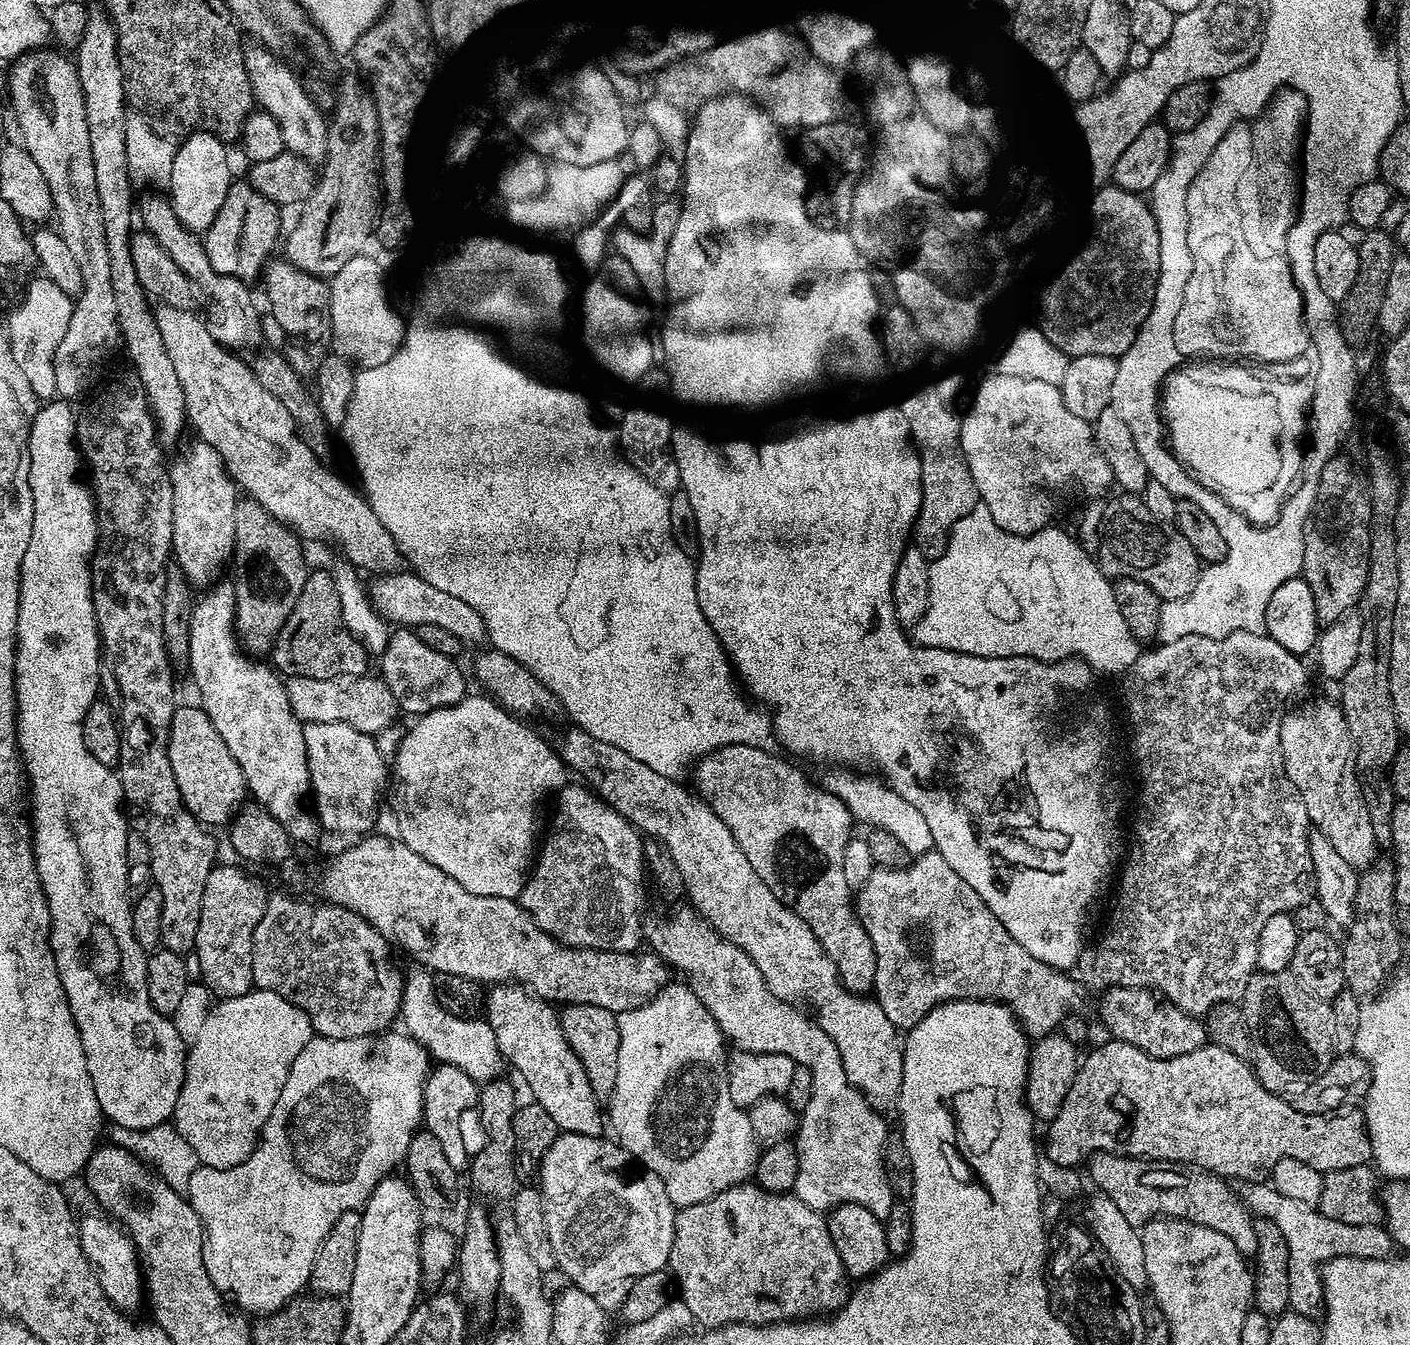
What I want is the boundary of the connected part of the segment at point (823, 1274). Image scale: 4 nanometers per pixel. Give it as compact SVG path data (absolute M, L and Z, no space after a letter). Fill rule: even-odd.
M755 1182L743 1184L731 1184L722 1194L714 1194L706 1202L698 1202L694 1206L686 1206L676 1213L674 1222L674 1242L670 1250L668 1268L674 1277L675 1283L680 1283L679 1299L684 1300L690 1308L693 1321L701 1329L721 1328L727 1324L774 1324L786 1320L802 1320L816 1318L821 1314L831 1314L840 1308L848 1298L850 1291L849 1281L842 1266L842 1258L830 1238L827 1219L821 1213L816 1212L806 1202L802 1202L792 1192L767 1192Z

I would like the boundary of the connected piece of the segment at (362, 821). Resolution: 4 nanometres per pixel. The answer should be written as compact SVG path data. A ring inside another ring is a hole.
M304 724L306 758L310 770L310 800L316 803L314 815L319 827L328 832L341 832L348 838L360 838L371 833L380 816L380 795L385 795L386 781L390 776L389 765L384 761L375 745L375 736L368 736L362 730L345 724Z

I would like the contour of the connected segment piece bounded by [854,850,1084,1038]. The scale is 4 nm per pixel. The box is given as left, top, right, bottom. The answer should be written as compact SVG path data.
M929 850L925 856L917 855L904 868L876 867L866 883L859 885L854 896L854 911L866 934L870 934L870 942L874 942L874 998L897 1030L914 1027L930 1010L951 1000L995 1000L1008 1005L1029 1038L1039 1038L1059 1029L1064 1017L1080 1010L1084 1004L1083 986L1075 984L1067 971L1050 967L1034 958L1026 946L1014 942L1006 926L1002 926L986 902L954 874L950 862L946 862L940 852Z

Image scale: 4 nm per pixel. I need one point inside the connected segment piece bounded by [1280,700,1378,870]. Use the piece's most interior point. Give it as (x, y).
(1319, 758)

